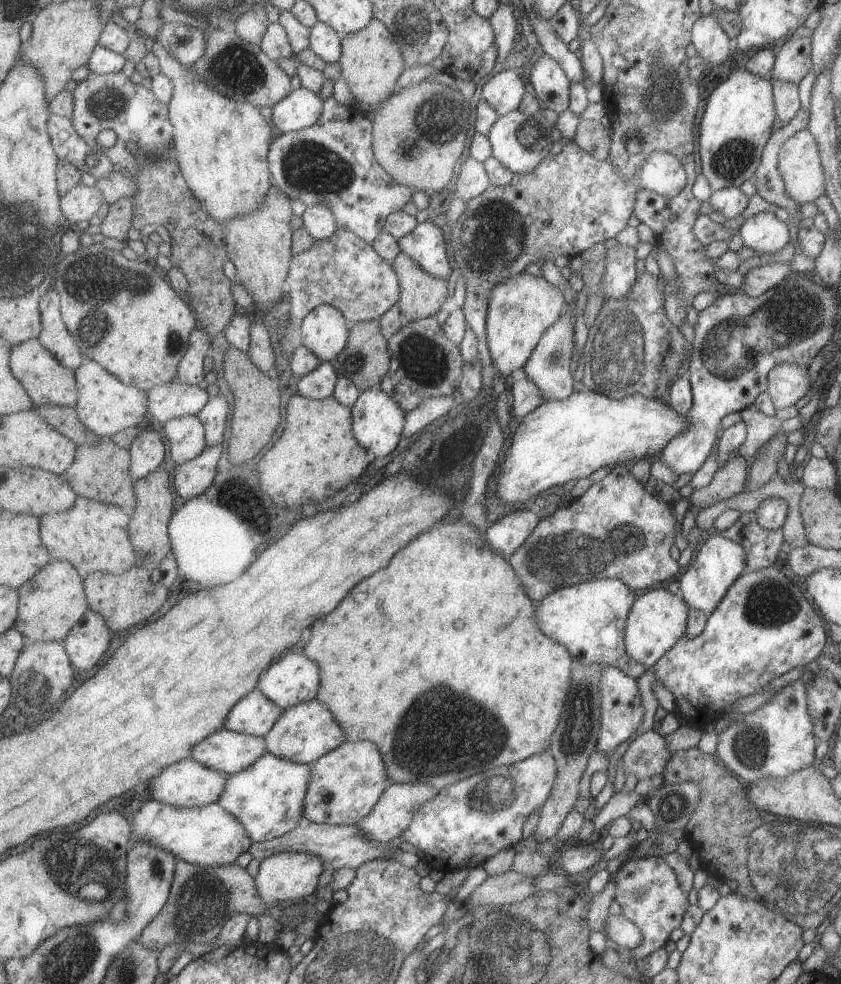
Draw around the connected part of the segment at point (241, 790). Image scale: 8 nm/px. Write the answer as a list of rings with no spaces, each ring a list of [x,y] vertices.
[[[268,753],[256,764],[233,774],[221,802],[248,829],[255,842],[273,841],[307,823],[306,799],[314,778],[312,763],[299,763]]]

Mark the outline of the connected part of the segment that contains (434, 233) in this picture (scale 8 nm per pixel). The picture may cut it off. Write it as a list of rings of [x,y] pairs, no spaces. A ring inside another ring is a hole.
[[[431,220],[420,223],[414,232],[399,241],[403,251],[413,256],[422,268],[433,273],[434,276],[445,279],[452,276],[454,270],[448,254],[446,234],[438,224],[434,224]]]

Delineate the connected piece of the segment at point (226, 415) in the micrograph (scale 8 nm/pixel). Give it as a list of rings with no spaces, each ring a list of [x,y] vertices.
[[[223,393],[210,399],[199,414],[206,425],[207,440],[210,447],[218,446],[226,440],[228,420],[230,420],[230,402]]]

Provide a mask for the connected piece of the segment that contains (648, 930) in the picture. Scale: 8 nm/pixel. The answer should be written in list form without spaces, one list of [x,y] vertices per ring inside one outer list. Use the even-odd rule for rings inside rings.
[[[665,856],[630,858],[617,870],[615,877],[613,900],[618,902],[623,915],[633,921],[643,936],[642,944],[631,950],[631,958],[634,961],[644,959],[664,947],[672,930],[680,928],[684,912],[689,906],[688,894],[680,886],[676,872],[666,863]]]

